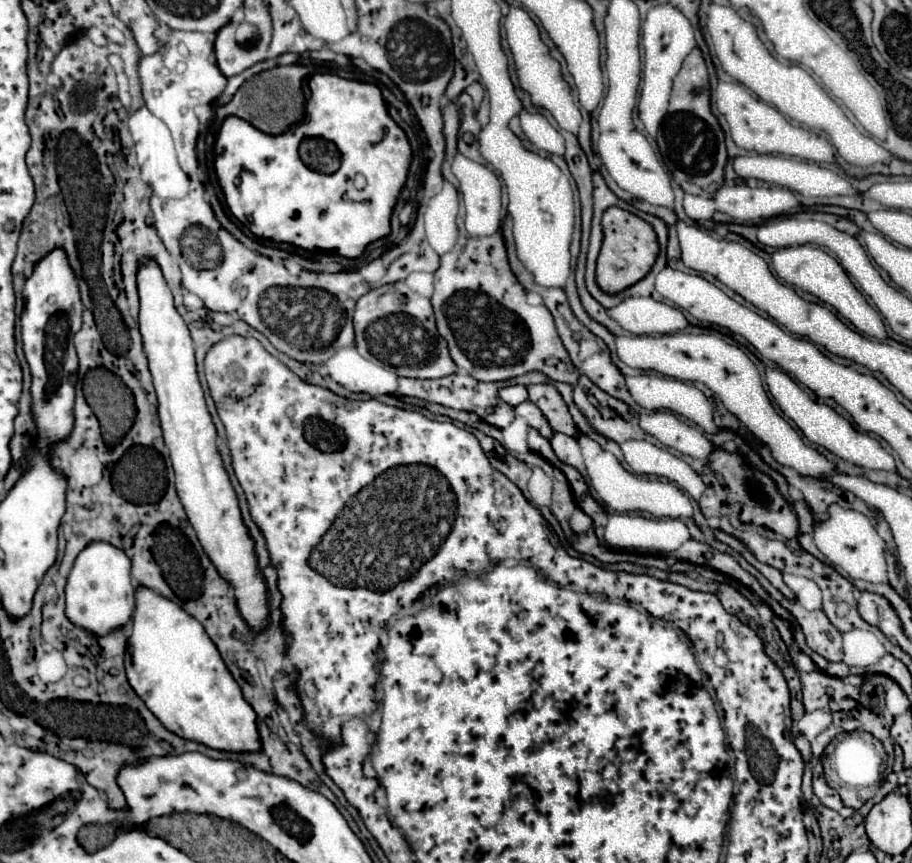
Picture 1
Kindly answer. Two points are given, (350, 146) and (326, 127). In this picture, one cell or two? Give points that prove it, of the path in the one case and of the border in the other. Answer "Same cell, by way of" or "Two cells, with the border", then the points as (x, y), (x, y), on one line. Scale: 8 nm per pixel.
Same cell, by way of (325, 128)

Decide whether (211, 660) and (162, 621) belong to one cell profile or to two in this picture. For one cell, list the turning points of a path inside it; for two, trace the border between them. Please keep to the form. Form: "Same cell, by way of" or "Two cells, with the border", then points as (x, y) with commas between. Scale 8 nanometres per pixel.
Same cell, by way of (186, 642)

